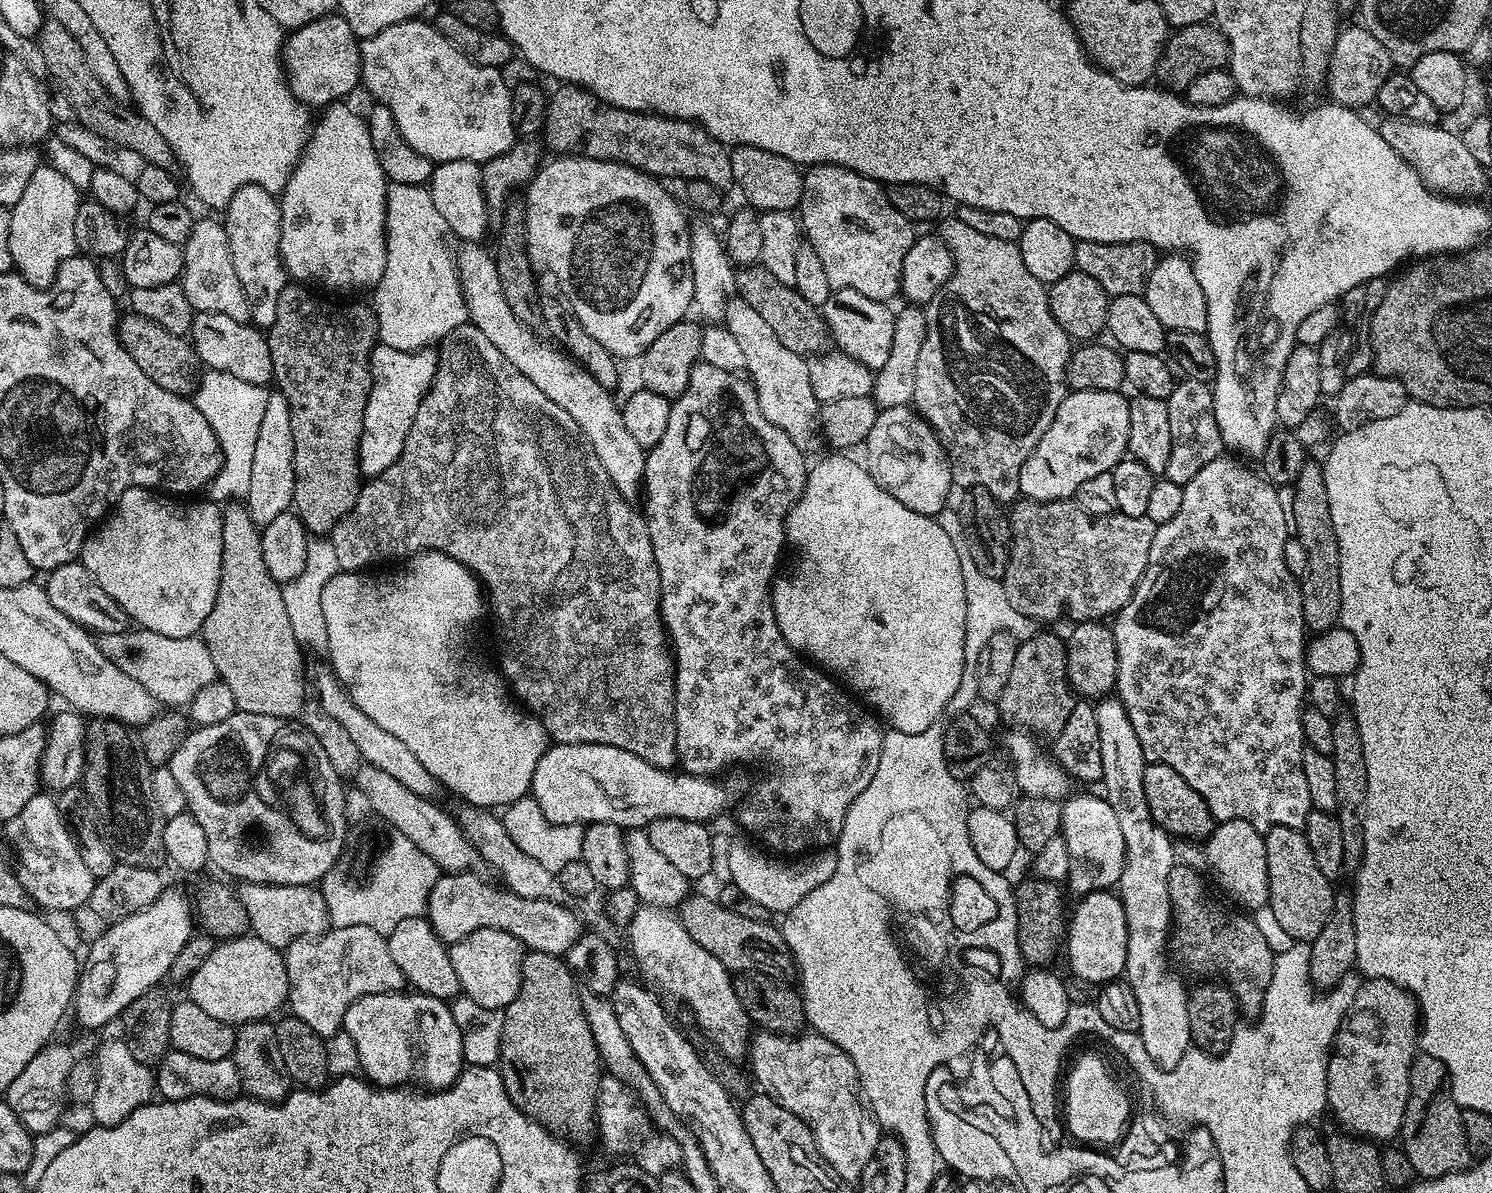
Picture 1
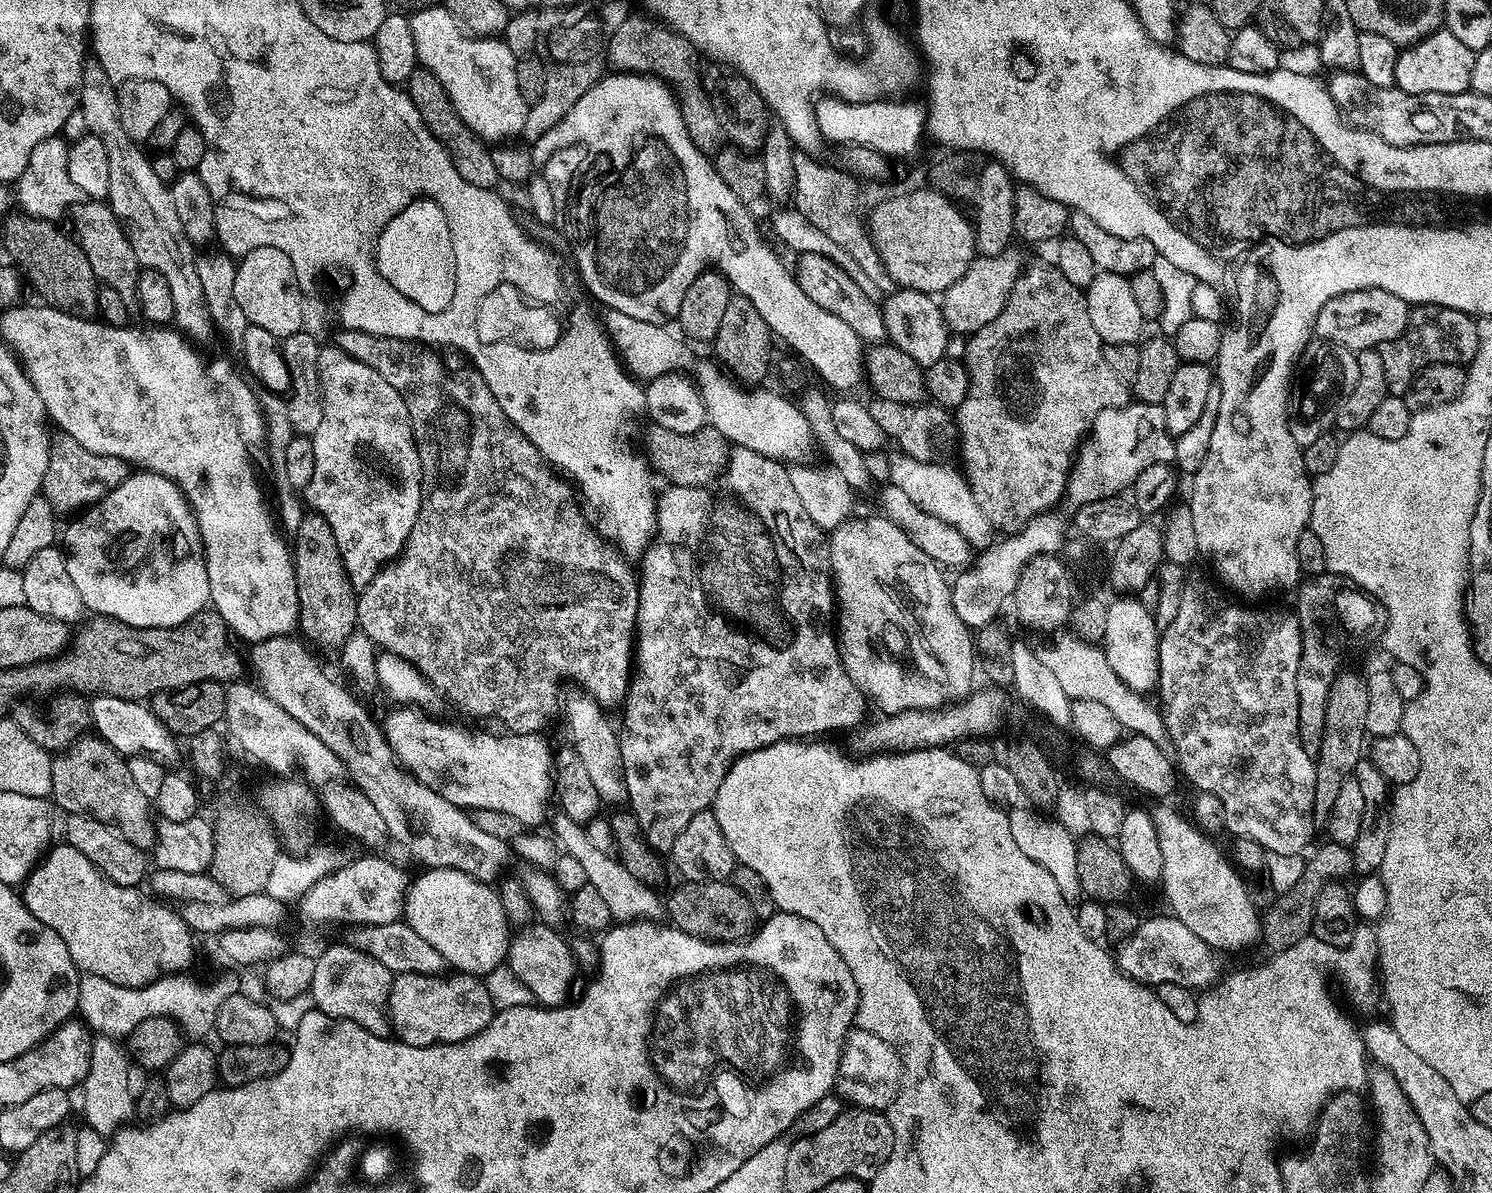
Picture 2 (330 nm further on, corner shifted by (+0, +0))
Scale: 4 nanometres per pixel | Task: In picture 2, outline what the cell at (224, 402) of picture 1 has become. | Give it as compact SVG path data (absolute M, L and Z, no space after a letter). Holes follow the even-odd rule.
M88 200L71 209L70 221L75 239L90 261L90 270L94 270L97 281L103 287L118 290L125 309L132 310L138 304L138 289L142 279L142 269L134 254L134 246L126 238L118 218L112 213L112 207L107 202Z

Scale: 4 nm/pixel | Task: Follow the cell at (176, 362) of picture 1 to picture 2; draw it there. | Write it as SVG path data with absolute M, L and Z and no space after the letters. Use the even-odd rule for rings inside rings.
M16 210L5 215L3 220L4 248L17 260L15 263L22 269L27 283L29 280L34 287L41 287L39 299L61 308L64 312L69 312L72 316L95 317L98 312L96 307L98 281L94 270L90 270L90 261L87 260L79 243L72 238L58 241L52 248L52 261L49 262L48 269L44 272L45 221L34 218L23 210Z

